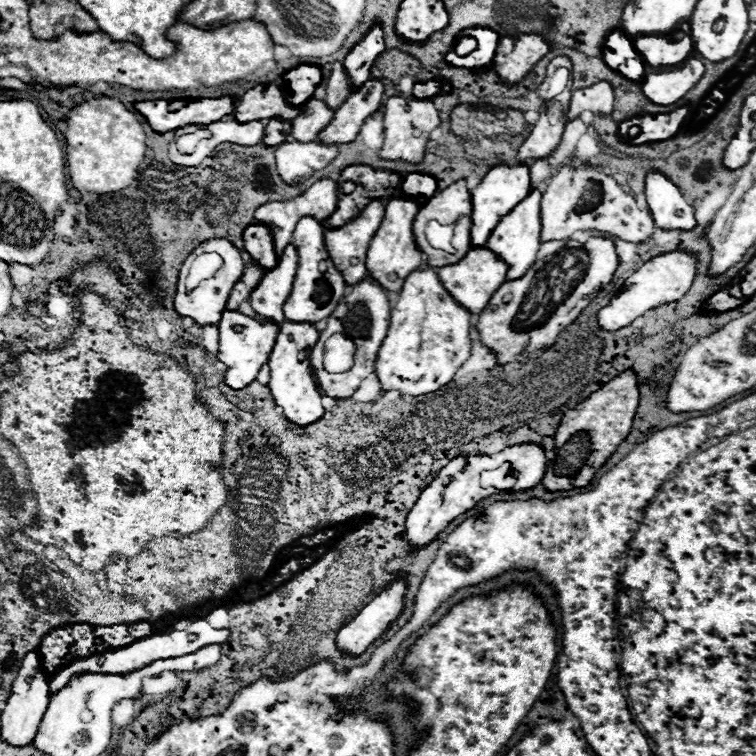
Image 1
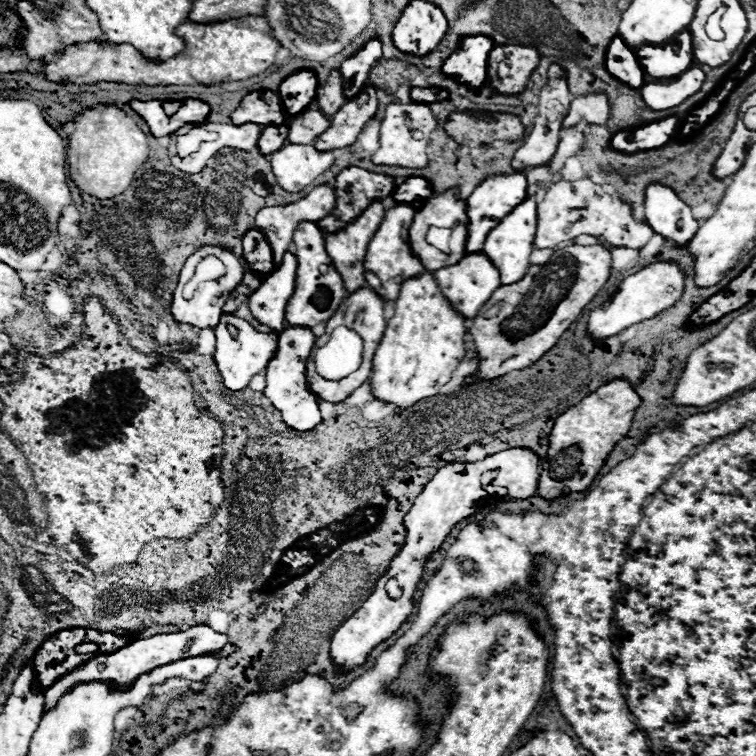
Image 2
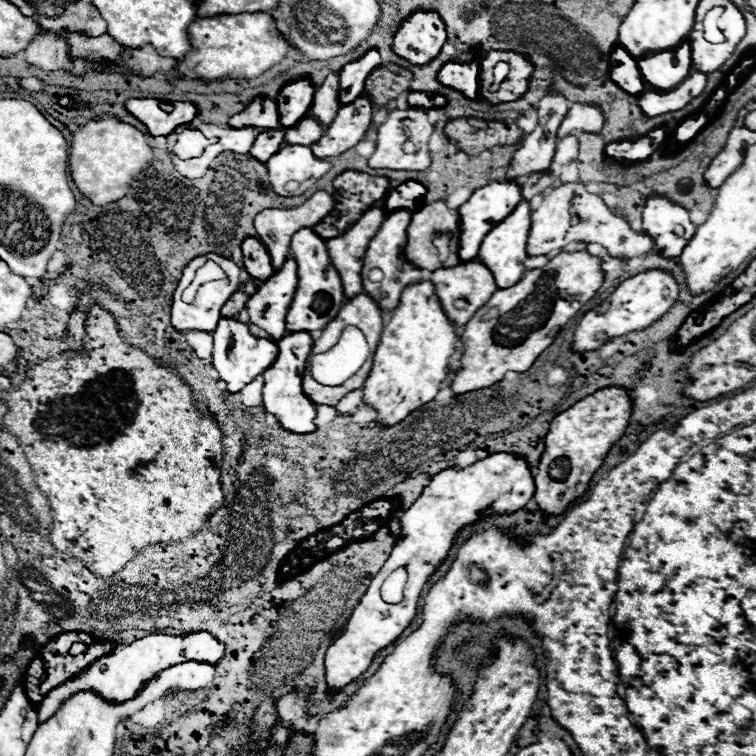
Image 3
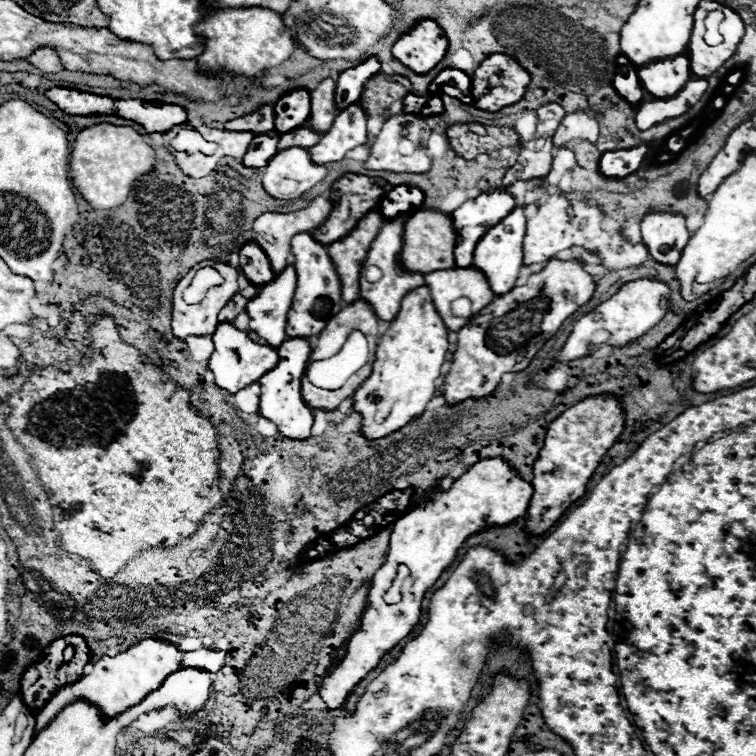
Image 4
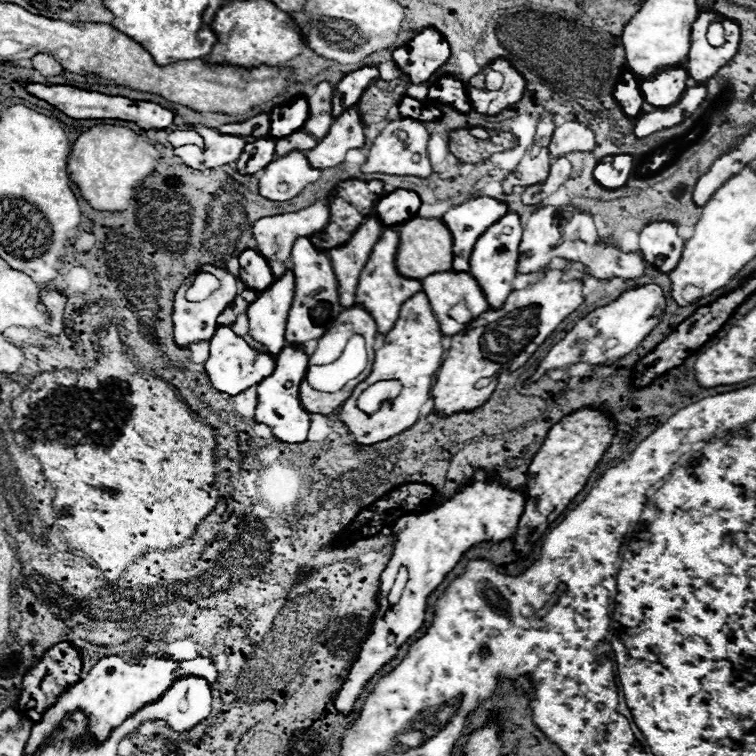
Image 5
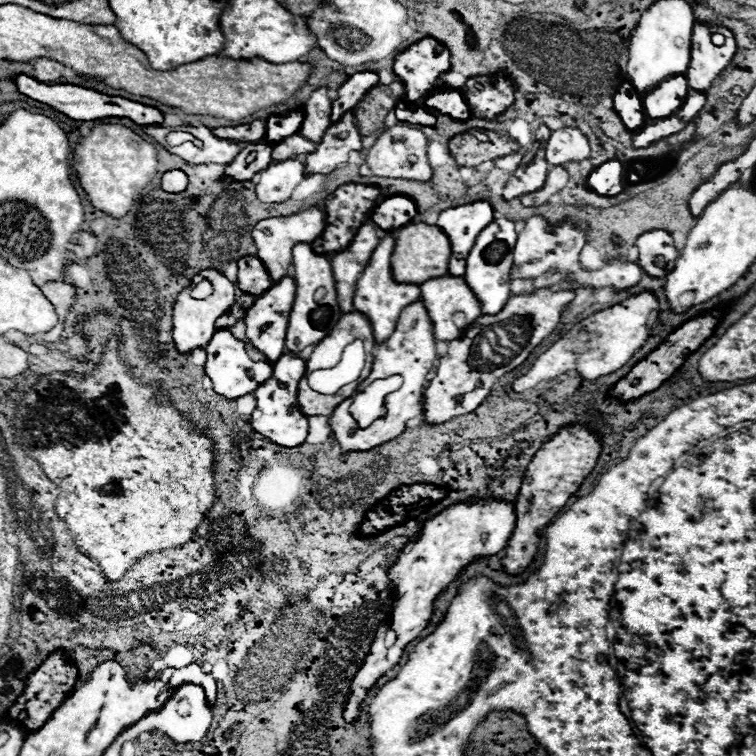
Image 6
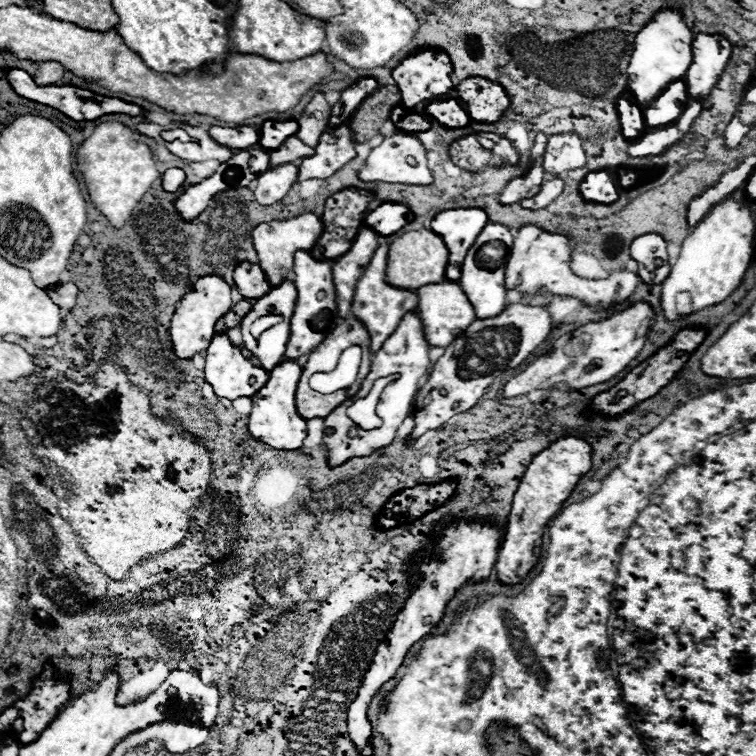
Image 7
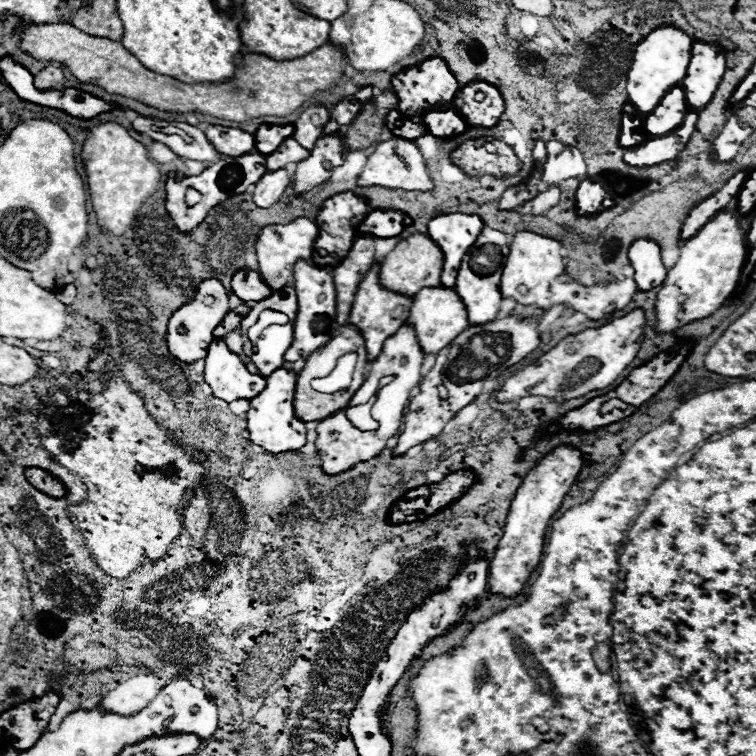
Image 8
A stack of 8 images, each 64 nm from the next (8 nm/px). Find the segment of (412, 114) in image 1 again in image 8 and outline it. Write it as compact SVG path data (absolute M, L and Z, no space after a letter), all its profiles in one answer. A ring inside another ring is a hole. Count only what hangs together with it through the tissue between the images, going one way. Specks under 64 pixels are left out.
M392 138L386 142L380 142L372 156L368 156L368 162L358 176L358 186L382 186L382 188L400 188L400 190L418 190L418 192L428 192L432 190L432 180L428 176L426 164L422 160L422 154L418 146L410 140L400 140Z

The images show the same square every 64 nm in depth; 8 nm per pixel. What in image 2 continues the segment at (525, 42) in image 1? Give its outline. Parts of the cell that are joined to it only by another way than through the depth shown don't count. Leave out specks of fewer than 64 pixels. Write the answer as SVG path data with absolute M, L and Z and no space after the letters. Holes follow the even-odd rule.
M494 46L488 54L488 82L498 94L520 94L526 88L526 82L538 62L540 56L532 46ZM498 62L506 62L510 66L510 76L506 80L498 80L496 76Z

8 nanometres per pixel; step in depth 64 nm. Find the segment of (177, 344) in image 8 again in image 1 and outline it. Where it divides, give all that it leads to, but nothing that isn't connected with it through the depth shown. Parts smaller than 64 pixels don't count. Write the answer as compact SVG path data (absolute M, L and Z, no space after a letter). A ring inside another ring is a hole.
M208 240L208 242L202 242L198 246L198 250L194 250L190 256L188 256L188 268L186 268L186 262L180 270L180 280L178 280L178 286L176 286L176 294L174 294L174 310L180 314L180 316L188 316L192 318L196 324L200 326L206 326L206 324L218 324L220 322L220 316L226 308L226 300L234 288L234 284L240 280L242 272L244 272L244 260L242 260L242 254L236 250L236 246L232 246L228 240ZM202 252L218 252L222 258L224 258L224 266L216 272L214 278L210 280L204 280L198 288L194 288L190 294L186 294L184 290L184 278L188 274L188 268L192 264L192 260L202 254Z

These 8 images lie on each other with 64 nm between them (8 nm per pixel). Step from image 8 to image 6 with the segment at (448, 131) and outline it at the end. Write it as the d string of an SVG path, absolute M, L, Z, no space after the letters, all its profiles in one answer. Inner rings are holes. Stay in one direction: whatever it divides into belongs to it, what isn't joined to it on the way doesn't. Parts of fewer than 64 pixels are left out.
M444 88L444 90L436 90L432 92L432 96L426 98L426 106L434 112L446 114L452 120L468 120L470 118L470 108L468 104L462 100L460 92L454 88Z

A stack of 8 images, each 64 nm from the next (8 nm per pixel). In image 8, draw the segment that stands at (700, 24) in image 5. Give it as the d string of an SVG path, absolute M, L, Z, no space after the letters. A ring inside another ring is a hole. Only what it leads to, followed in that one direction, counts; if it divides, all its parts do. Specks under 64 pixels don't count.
M704 42L692 44L692 58L682 80L682 88L686 88L686 102L690 110L700 112L712 100L712 94L716 92L724 70L726 60L722 48Z

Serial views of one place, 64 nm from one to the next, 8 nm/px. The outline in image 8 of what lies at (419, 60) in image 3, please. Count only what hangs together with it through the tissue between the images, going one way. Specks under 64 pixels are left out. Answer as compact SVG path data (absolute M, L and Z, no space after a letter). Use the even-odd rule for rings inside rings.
M430 58L420 68L410 68L398 76L392 78L392 90L398 96L398 112L406 118L414 118L428 108L438 108L438 106L448 106L452 104L456 92L460 90L456 78L450 74L446 62L442 58Z

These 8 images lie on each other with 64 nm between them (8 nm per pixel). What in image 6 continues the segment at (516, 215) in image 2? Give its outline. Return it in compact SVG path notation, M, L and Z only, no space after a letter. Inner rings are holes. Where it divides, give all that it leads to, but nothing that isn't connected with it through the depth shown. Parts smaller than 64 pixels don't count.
M506 218L492 220L476 238L470 256L466 258L466 274L464 280L472 288L474 296L482 306L482 314L498 314L510 298L510 266L512 266L512 250L516 244L518 232L514 230L514 222Z

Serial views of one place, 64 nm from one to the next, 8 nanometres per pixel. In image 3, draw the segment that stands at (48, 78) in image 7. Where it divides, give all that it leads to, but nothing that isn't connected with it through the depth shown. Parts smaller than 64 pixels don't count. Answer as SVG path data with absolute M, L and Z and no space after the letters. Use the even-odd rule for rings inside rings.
M38 34L28 50L26 50L26 62L46 70L62 70L68 62L68 44L64 40L58 40L54 34Z

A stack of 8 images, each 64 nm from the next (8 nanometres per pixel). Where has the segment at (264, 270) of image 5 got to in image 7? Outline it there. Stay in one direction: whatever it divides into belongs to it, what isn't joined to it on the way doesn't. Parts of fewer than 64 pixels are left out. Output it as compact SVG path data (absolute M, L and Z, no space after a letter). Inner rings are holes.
M244 262L234 270L234 286L242 294L242 298L256 298L256 300L268 294L272 288L260 266L250 262Z

